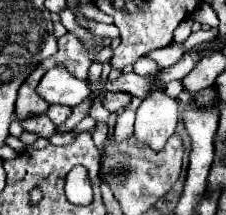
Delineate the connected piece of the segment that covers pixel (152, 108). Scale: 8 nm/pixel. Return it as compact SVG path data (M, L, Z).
M151 82L151 90L143 98L135 118L137 140L151 146L153 150L161 150L173 136L179 120L179 102L165 94L165 86Z

